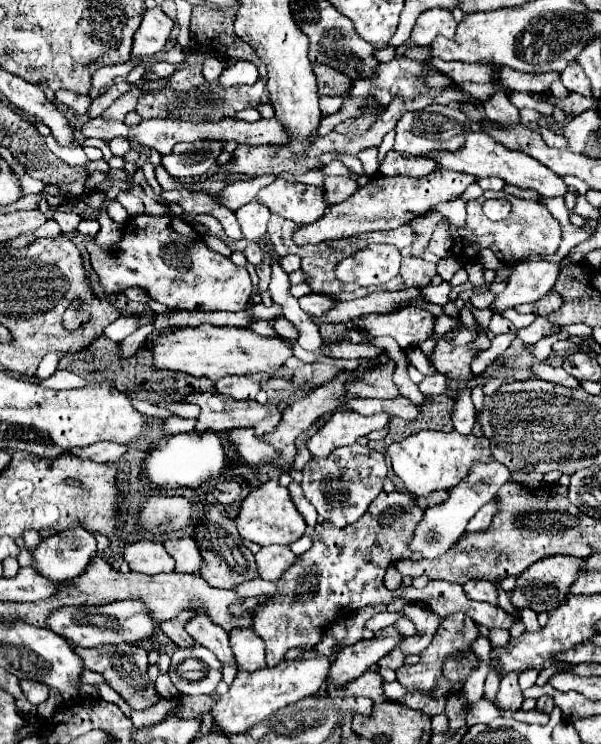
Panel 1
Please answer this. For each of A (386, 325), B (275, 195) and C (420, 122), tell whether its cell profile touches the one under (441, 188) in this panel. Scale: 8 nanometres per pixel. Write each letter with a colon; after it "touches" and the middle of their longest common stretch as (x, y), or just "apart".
A: apart
B: touches (317, 219)
C: apart

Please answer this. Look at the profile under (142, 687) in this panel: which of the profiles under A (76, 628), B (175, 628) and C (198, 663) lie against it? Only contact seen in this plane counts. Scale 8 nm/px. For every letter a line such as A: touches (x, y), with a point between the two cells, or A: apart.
A: touches (105, 644)
B: apart
C: apart

